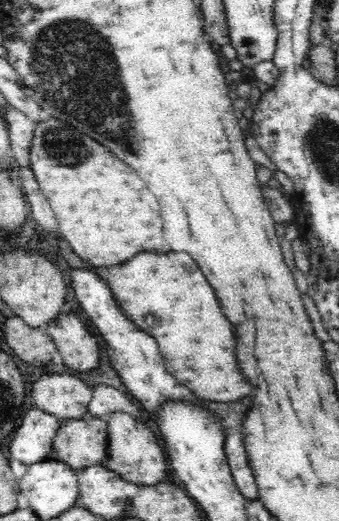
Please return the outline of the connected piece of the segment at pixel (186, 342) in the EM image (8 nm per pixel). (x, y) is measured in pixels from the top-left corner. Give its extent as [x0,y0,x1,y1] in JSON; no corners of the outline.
[55,237,252,404]

